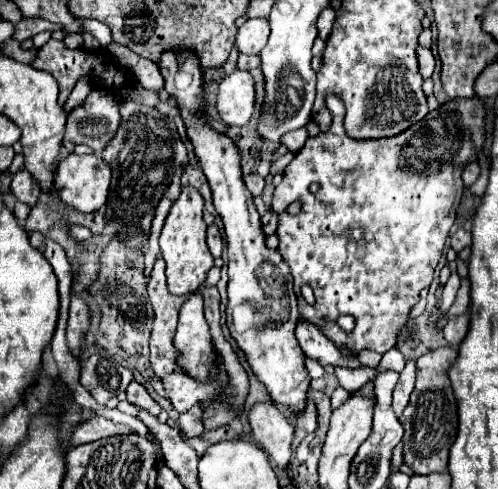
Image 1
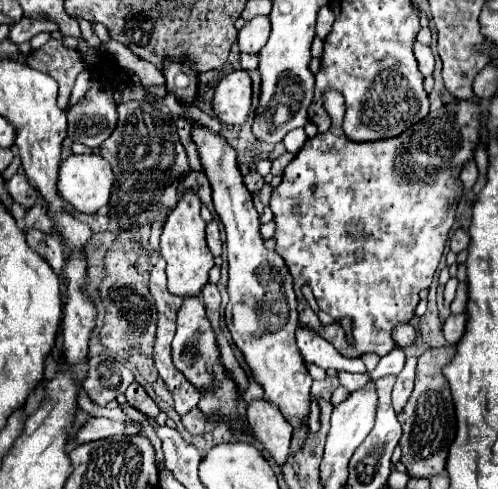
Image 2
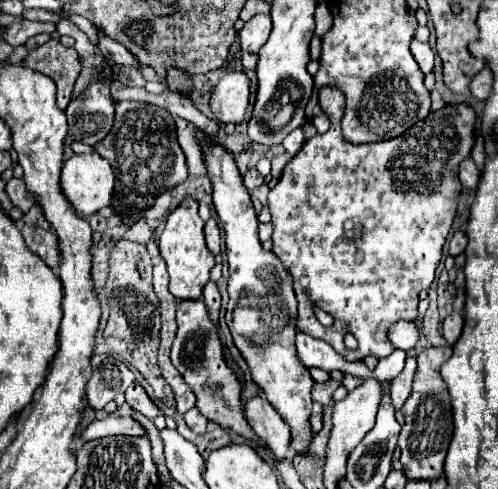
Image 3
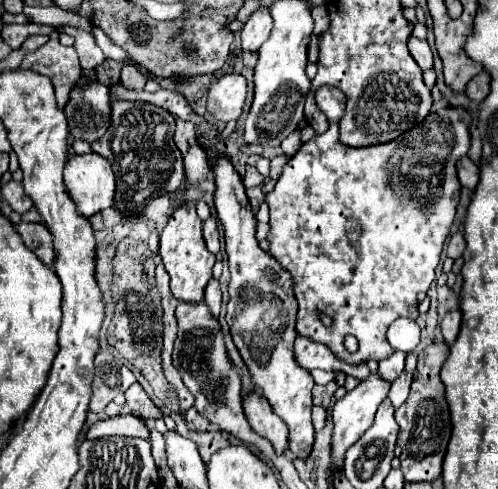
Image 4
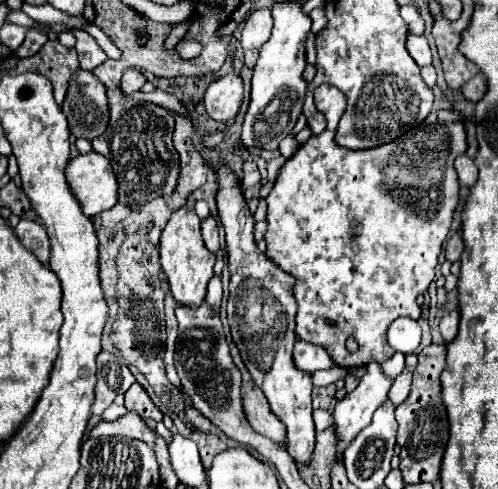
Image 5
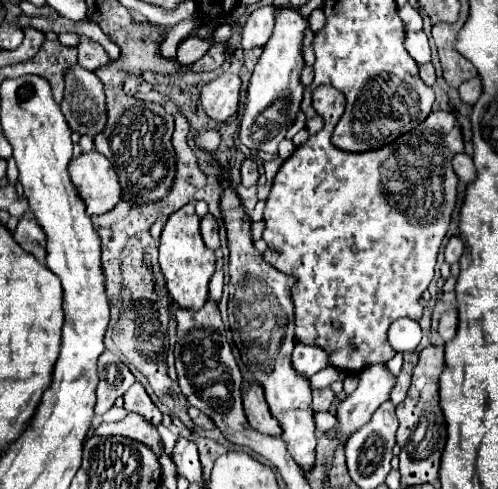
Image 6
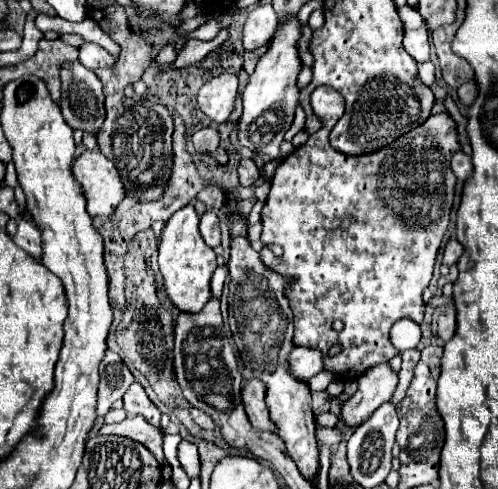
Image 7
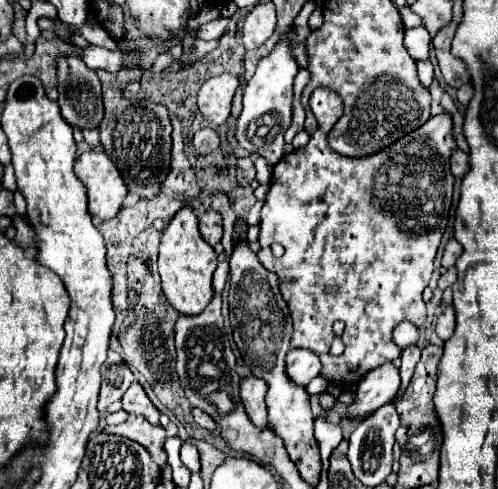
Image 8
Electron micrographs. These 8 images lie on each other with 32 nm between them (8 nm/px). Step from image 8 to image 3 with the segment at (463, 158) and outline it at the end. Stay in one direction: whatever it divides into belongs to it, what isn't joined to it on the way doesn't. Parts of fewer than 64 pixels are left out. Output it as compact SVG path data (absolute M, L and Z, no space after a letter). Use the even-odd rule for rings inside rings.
M472 158L464 160L464 164L460 164L460 174L458 176L460 176L460 182L462 182L464 188L476 188L480 172L478 172L478 168L476 168Z

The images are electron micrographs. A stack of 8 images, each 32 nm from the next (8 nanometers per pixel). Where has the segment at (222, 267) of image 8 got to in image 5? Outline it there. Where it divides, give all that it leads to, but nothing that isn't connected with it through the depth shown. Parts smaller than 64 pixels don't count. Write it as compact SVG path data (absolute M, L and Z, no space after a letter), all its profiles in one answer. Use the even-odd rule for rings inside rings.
M212 276L212 280L208 282L206 302L212 306L214 312L218 312L218 310L220 310L220 300L222 300L222 284L220 284L220 276Z

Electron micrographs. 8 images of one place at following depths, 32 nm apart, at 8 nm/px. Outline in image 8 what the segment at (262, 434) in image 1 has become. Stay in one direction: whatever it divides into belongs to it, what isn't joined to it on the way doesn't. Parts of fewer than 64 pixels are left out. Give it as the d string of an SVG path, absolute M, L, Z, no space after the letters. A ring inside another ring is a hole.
M256 376L242 378L240 396L242 396L242 404L244 404L246 414L252 420L252 424L258 426L258 428L270 428L268 410L266 410L266 404L264 404L264 396L266 396L264 380L260 380Z

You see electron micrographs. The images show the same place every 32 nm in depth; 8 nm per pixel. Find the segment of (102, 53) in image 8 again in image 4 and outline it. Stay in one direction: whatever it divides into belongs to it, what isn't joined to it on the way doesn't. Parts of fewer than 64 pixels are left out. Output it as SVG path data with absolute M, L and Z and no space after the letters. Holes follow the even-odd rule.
M62 24L62 26L58 28L58 32L60 32L60 34L70 34L70 36L76 40L74 48L76 48L76 52L78 52L78 56L80 56L82 68L90 70L90 68L100 66L100 64L106 60L106 56L102 54L102 50L96 46L94 38L92 38L90 34L86 34L84 30L78 30L78 28L74 28L74 26Z

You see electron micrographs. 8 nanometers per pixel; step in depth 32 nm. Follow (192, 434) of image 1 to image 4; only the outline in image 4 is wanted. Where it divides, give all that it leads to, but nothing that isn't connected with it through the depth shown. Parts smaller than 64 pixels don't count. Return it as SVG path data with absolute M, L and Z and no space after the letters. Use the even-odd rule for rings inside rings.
M190 408L186 414L184 414L186 422L192 426L192 430L196 432L206 432L210 428L210 422L196 410L196 408Z

